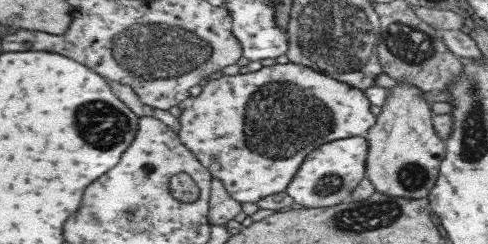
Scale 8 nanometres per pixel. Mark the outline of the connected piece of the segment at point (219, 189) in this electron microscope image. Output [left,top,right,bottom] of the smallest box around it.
[207,178,241,225]

